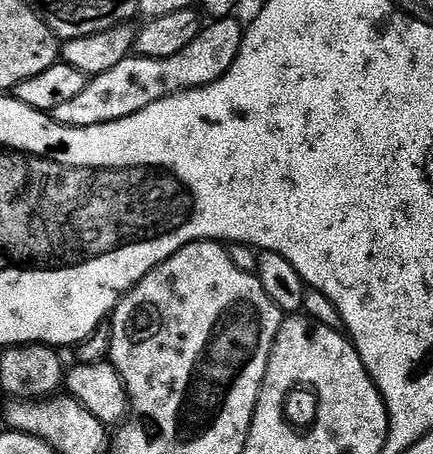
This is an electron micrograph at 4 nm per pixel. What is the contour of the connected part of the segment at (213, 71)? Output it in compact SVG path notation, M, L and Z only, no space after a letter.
M229 16L213 21L213 26L205 25L200 35L182 52L169 58L123 58L110 72L102 72L85 81L82 92L66 104L50 111L51 117L63 126L101 126L114 120L138 113L142 108L158 100L178 94L182 90L197 90L218 80L232 67L244 39L245 27Z

